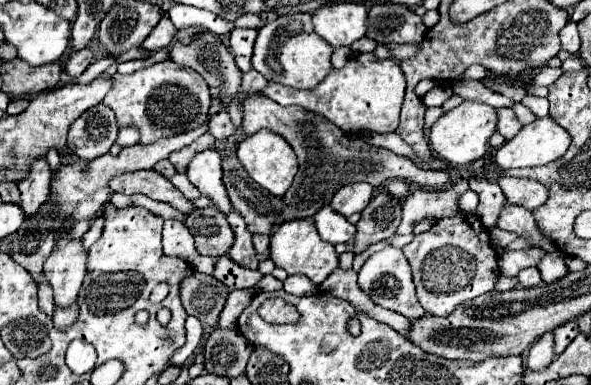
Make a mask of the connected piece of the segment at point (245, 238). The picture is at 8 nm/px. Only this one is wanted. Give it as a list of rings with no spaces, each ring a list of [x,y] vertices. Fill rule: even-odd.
[[[231,209],[227,213],[227,221],[231,223],[233,233],[235,233],[235,243],[233,243],[231,251],[229,251],[229,259],[235,261],[241,267],[257,269],[259,261],[255,259],[255,249],[253,249],[253,243],[251,243],[251,233],[247,231],[247,223],[243,221],[241,213]]]

